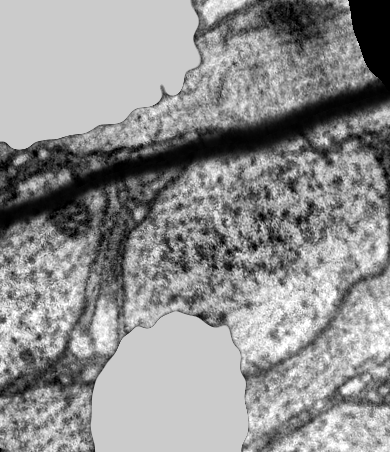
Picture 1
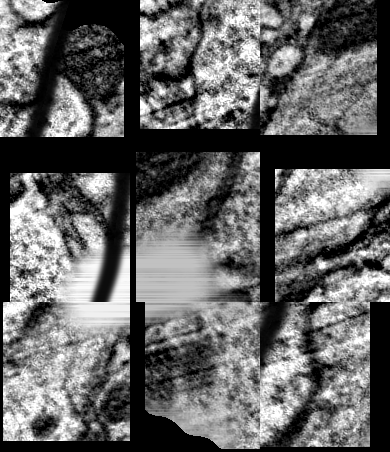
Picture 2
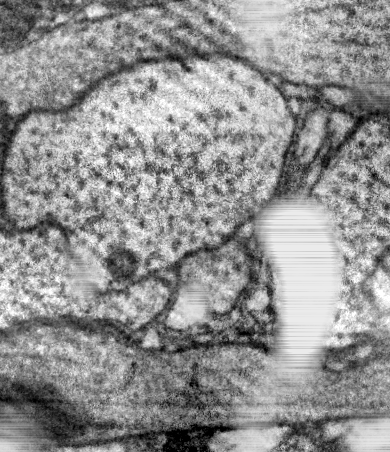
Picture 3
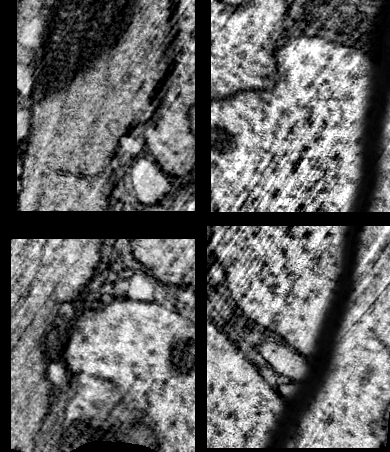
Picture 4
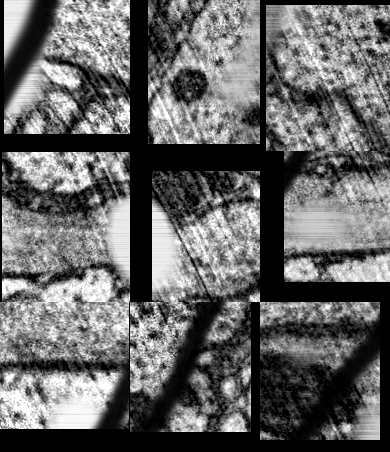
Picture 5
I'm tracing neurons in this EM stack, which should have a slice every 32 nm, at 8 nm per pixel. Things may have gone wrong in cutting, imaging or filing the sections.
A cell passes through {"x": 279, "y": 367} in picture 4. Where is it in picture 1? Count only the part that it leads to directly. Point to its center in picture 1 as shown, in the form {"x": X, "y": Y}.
{"x": 103, "y": 334}

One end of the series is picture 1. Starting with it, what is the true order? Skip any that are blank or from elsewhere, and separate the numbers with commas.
1, 3, 4, 2, 5

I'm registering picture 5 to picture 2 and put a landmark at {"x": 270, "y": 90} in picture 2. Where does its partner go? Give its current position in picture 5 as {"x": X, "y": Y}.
{"x": 329, "y": 263}

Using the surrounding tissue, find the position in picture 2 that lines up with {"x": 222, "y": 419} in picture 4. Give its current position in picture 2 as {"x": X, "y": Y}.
{"x": 15, "y": 274}

